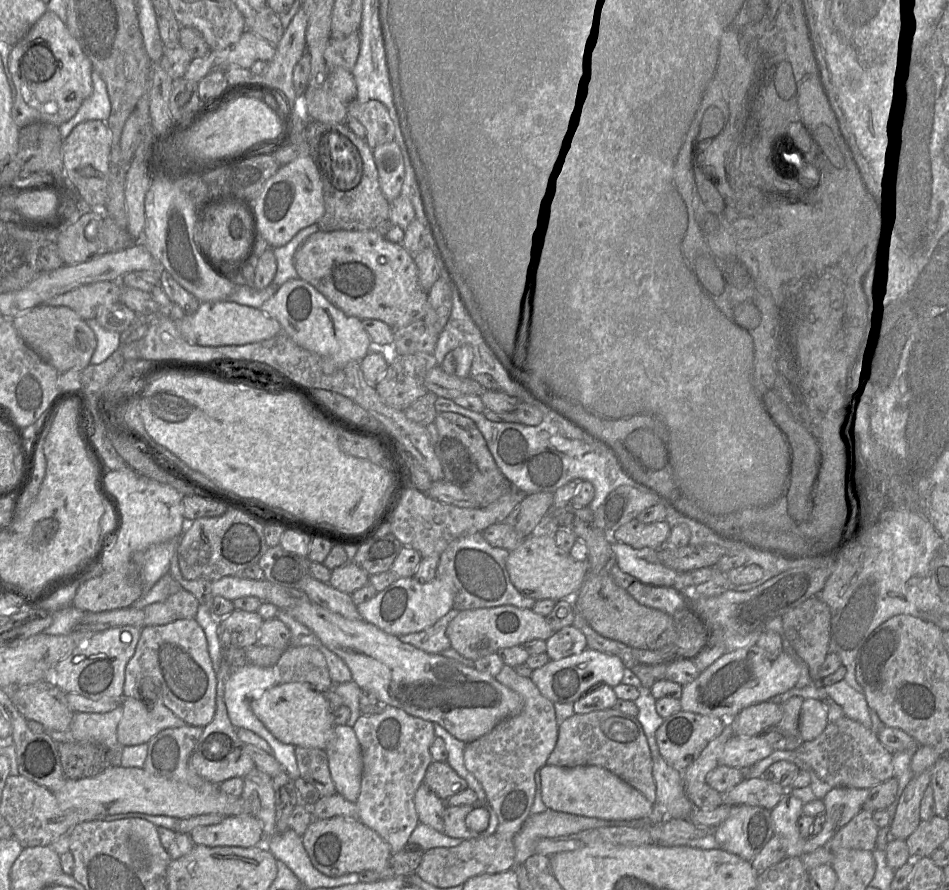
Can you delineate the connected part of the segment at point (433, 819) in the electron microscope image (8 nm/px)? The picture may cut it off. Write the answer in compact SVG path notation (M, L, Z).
M422 783L415 793L414 804L419 821L422 824L438 832L443 832L443 811L446 802L441 800L430 788Z

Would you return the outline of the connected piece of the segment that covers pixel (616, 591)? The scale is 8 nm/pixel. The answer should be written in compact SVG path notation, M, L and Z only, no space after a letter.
M569 505L565 508L552 509L548 516L551 516L558 526L569 528L588 548L589 570L583 584L572 599L575 610L582 615L592 629L606 638L639 649L657 650L676 640L677 632L671 615L641 605L613 581L610 571L616 564L616 556L612 549L614 542L610 542L604 531L596 524L594 512Z

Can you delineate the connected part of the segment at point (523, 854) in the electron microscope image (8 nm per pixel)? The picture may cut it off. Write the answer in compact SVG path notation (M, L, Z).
M548 809L542 813L532 814L515 835L515 865L523 864L529 857L537 854L536 846L541 839L569 836L610 826L649 828L653 825L649 821L602 820Z

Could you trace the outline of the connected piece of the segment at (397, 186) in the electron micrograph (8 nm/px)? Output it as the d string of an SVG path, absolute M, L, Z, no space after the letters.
M395 141L372 149L378 171L381 190L389 202L402 193L404 182L404 162L399 146Z

